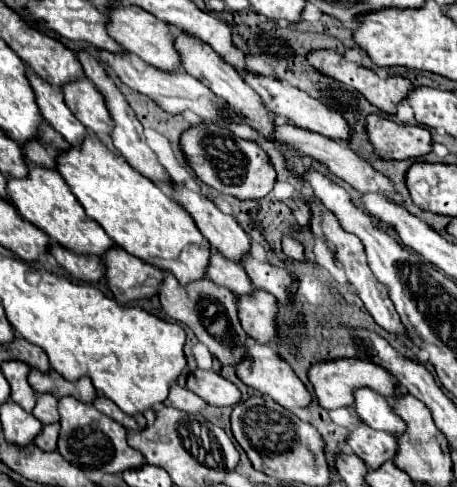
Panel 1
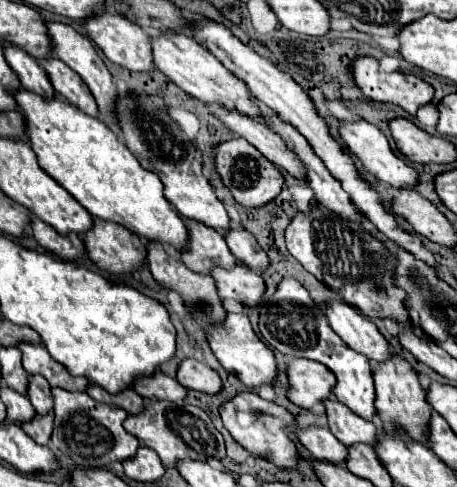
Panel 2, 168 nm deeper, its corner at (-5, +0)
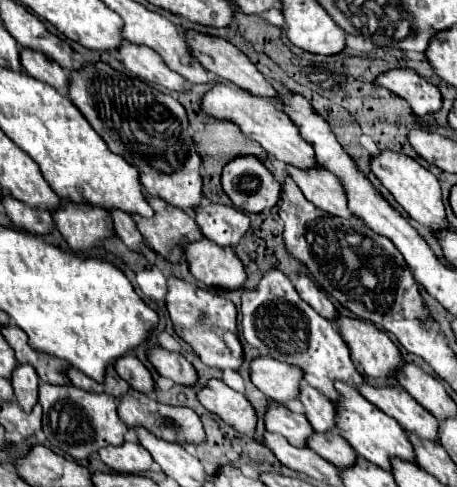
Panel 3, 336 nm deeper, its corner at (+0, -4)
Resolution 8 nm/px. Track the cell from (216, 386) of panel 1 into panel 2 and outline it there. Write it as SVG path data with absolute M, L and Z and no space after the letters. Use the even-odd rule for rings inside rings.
M194 358L184 360L180 364L176 380L182 386L186 386L188 390L198 390L198 392L204 392L204 394L218 394L224 388L218 372L212 370L210 366L194 360Z

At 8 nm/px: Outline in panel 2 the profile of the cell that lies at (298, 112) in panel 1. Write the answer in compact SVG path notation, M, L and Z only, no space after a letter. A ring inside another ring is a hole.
M358 118L358 120L340 120L338 122L338 134L340 134L340 140L342 144L348 148L348 152L352 152L368 172L372 172L376 178L380 178L382 182L394 186L394 188L404 188L404 186L410 186L414 188L416 182L418 182L418 174L412 166L404 164L402 158L398 158L392 150L390 150L390 144L388 144L388 138L376 128L372 126L370 122Z

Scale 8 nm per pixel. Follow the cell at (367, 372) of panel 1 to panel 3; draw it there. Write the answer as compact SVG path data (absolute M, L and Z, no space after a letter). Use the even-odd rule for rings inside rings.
M269 356L253 358L249 374L251 382L277 404L297 398L297 388L303 380L303 372L297 366L273 360Z

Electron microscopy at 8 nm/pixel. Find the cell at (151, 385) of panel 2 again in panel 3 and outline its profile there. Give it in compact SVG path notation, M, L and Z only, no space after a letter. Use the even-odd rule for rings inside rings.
M127 354L127 356L121 356L119 360L113 362L113 366L117 368L117 374L129 382L129 386L133 390L139 390L143 394L147 392L153 392L153 378L149 374L149 370L137 360L135 354Z

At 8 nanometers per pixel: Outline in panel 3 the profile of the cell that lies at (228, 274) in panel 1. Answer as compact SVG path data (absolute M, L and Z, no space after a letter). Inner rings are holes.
M145 196L149 206L153 208L153 218L143 218L139 214L133 214L133 220L147 240L147 244L161 254L169 262L179 262L183 258L181 246L183 242L193 242L203 238L193 216L185 210L167 204L161 198Z

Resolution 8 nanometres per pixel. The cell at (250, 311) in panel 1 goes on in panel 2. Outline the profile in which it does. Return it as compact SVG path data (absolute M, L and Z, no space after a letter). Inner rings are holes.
M244 264L234 268L234 272L214 272L214 280L218 280L218 294L222 298L238 300L244 308L256 308L264 298L266 286L260 274L250 272Z

